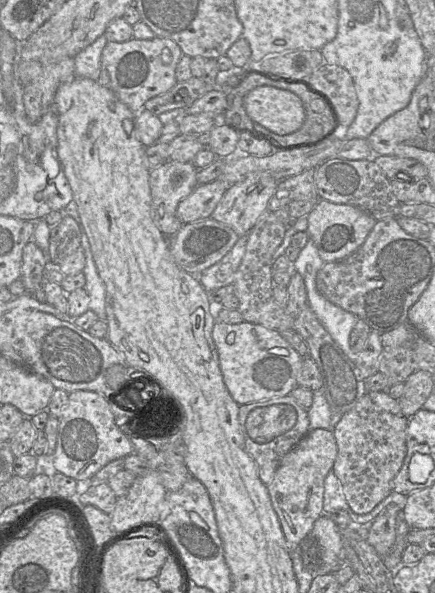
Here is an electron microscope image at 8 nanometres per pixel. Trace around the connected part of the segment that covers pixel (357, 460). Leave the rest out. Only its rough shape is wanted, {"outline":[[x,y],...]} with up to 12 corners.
{"outline":[[366,394],[332,432],[354,513],[392,492],[408,419]]}

